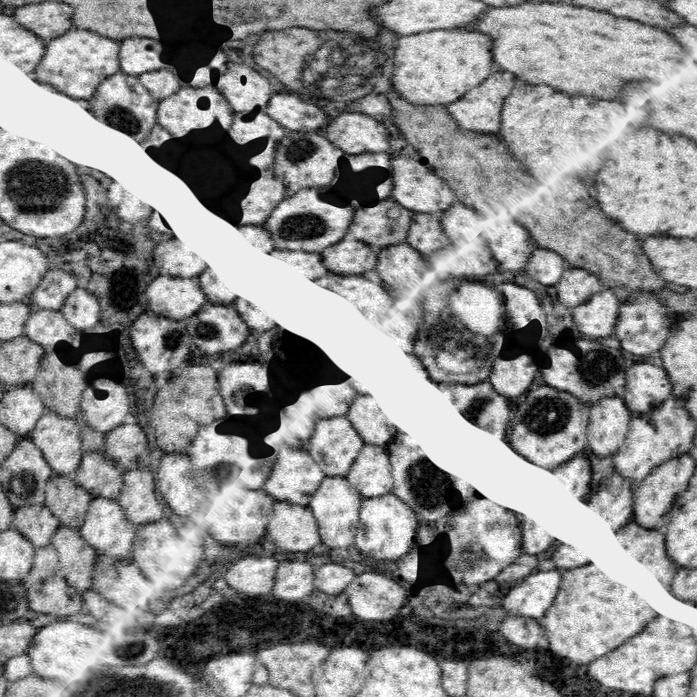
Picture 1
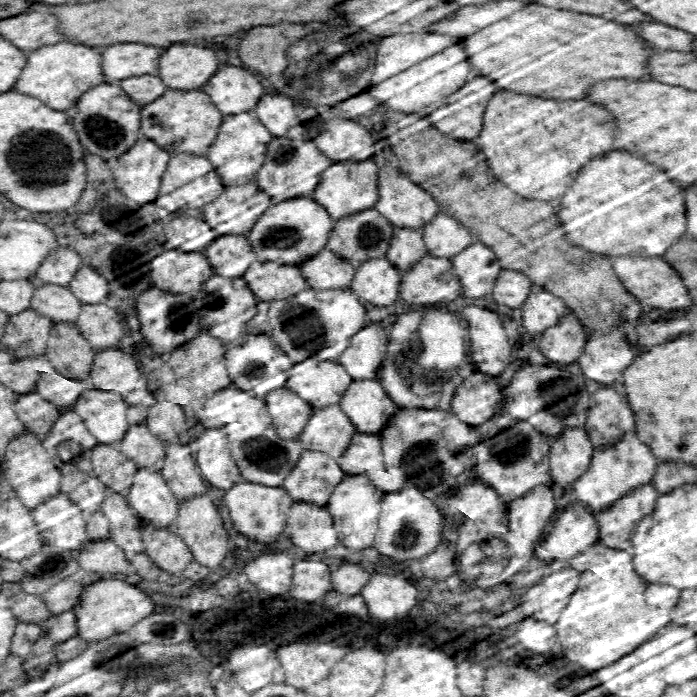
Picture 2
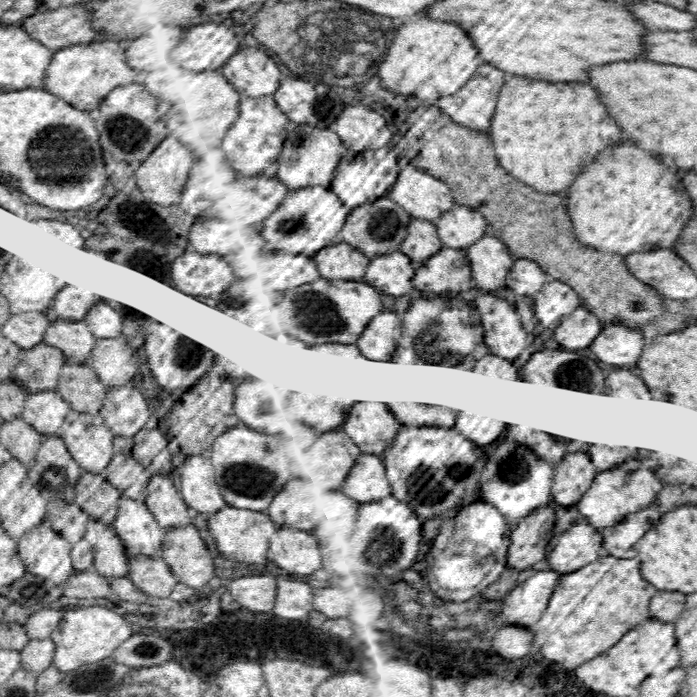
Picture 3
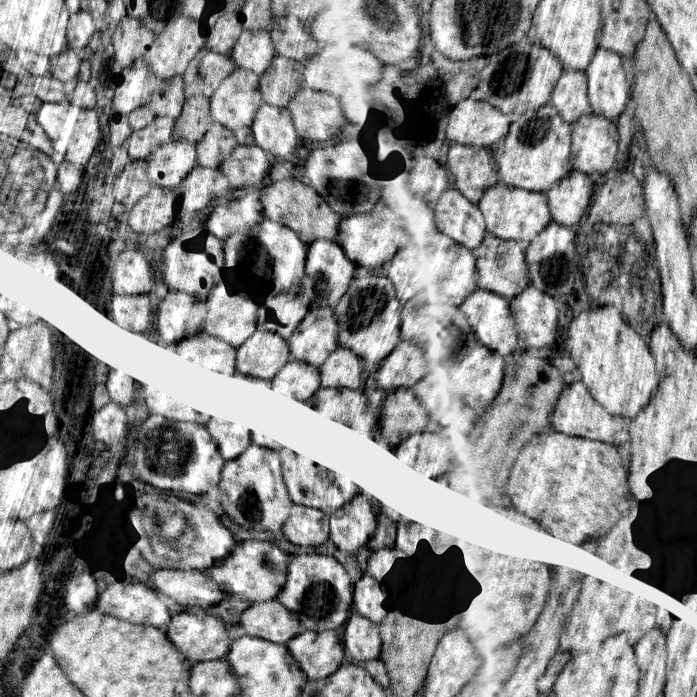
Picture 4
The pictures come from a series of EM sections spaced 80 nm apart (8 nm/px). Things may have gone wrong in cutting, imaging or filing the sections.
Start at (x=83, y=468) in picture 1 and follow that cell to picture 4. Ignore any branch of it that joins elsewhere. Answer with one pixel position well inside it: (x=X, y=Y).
(x=218, y=142)

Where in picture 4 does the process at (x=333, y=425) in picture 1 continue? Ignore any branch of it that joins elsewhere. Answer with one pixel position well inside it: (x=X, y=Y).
(x=266, y=354)

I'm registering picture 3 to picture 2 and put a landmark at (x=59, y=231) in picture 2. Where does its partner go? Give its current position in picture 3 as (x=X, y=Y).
(x=81, y=229)

